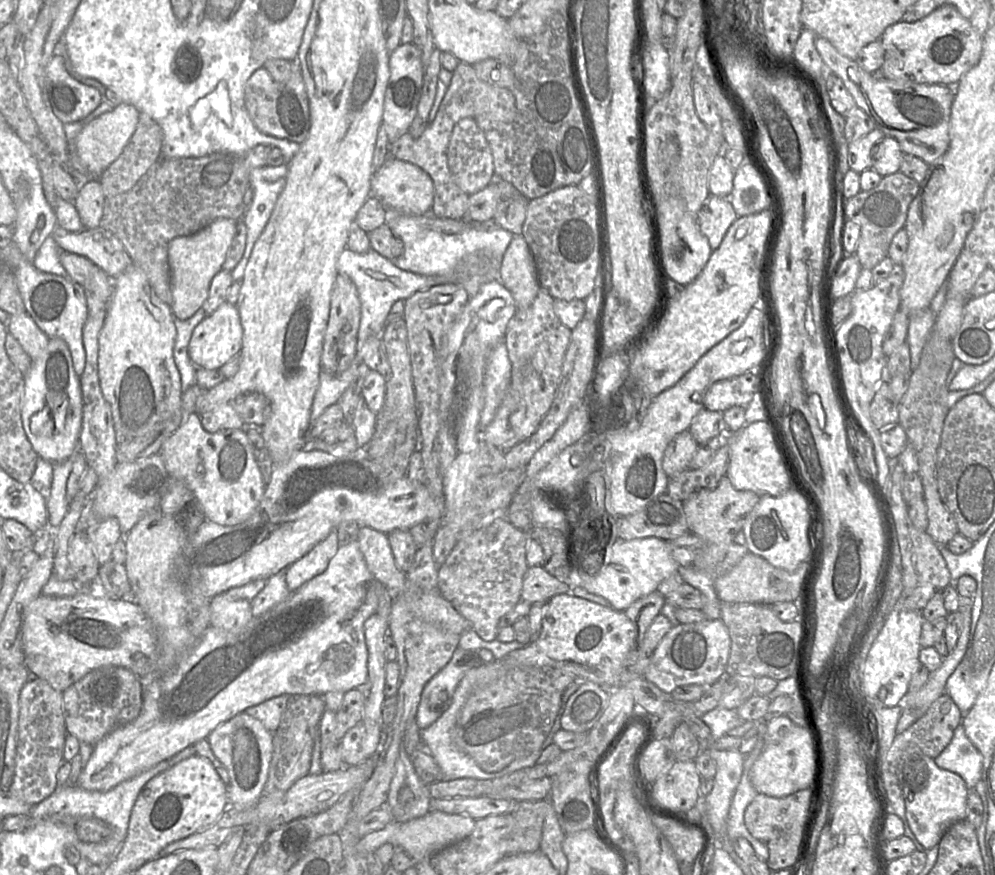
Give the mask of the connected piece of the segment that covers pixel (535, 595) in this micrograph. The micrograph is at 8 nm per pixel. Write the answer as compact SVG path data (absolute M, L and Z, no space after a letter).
M542 566L528 567L523 578L521 601L546 603L559 594L571 592L571 586L549 574Z

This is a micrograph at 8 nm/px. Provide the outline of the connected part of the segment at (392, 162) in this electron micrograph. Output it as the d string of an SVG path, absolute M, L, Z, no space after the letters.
M389 156L371 177L371 196L377 197L387 208L409 215L424 215L431 210L434 186L431 177L420 167Z

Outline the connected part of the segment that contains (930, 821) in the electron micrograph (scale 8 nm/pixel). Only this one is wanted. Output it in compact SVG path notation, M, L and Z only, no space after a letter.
M917 745L906 747L897 775L911 831L925 849L937 846L950 826L966 817L968 787L965 781L958 774L938 767Z

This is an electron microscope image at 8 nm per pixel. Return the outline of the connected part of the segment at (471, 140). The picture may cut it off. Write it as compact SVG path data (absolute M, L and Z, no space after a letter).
M471 117L462 118L454 126L448 145L447 161L456 184L468 195L484 189L495 179L490 145L484 132Z

